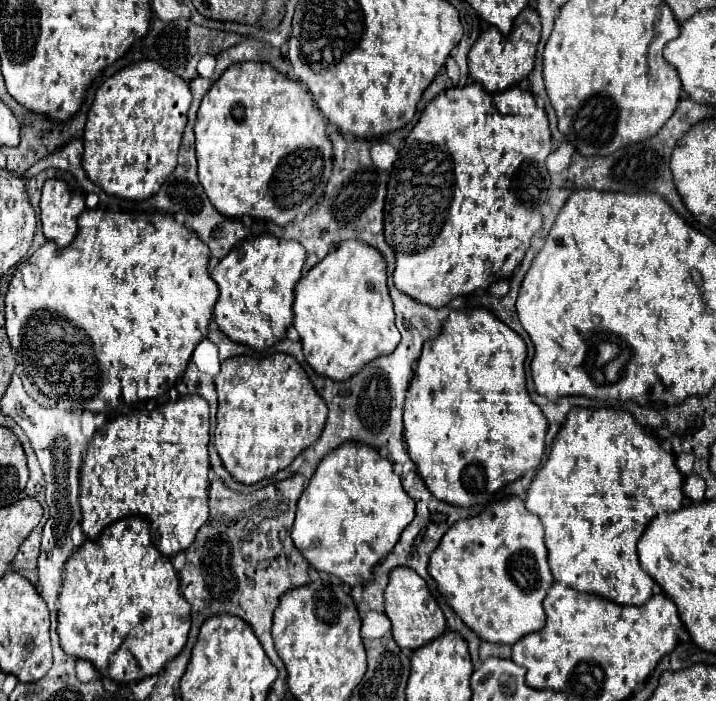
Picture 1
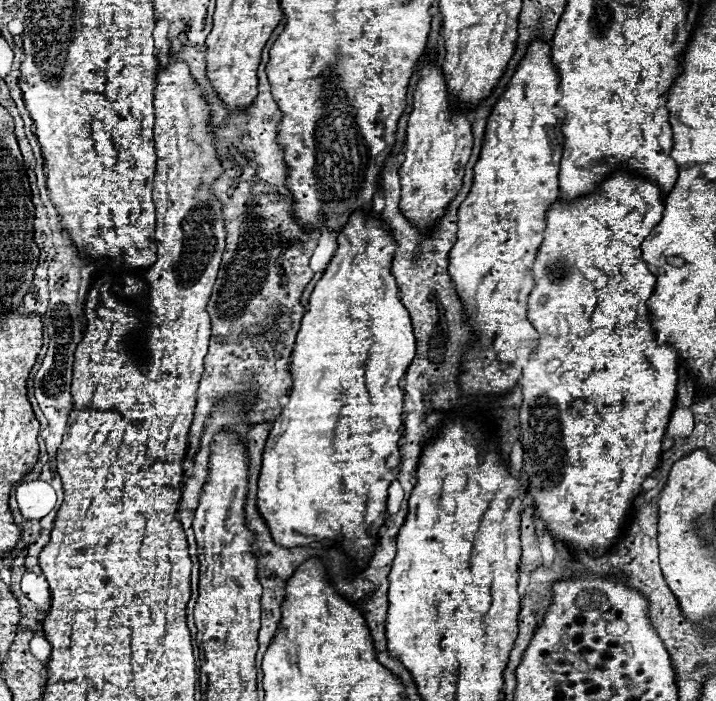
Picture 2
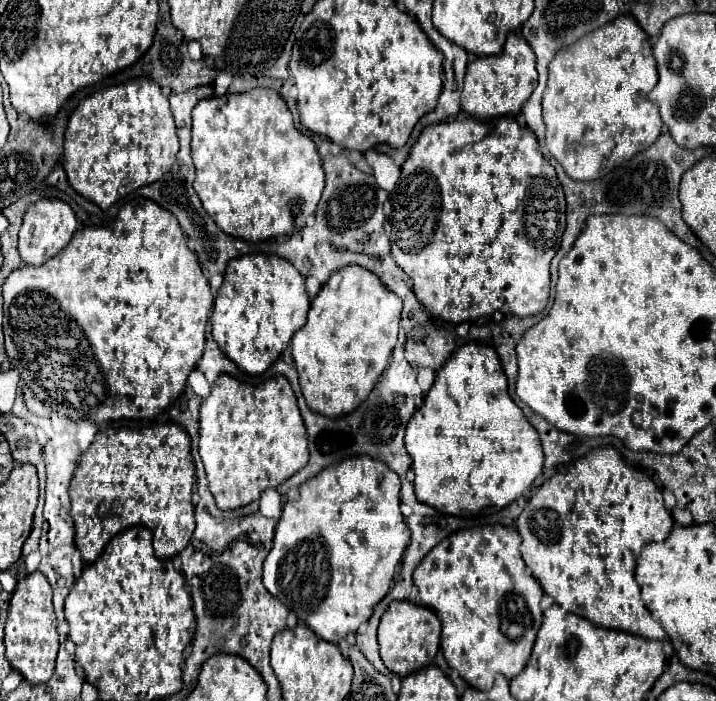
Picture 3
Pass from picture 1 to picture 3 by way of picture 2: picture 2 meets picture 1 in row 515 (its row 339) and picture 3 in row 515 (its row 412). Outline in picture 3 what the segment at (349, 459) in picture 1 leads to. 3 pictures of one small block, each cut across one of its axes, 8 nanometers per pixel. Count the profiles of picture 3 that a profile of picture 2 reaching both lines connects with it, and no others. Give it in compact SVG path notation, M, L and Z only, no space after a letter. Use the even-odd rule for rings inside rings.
M352 456L348 460L342 460L342 462L336 462L336 464L328 466L328 468L324 468L318 476L306 480L298 488L298 494L300 494L298 500L292 500L292 502L284 504L282 516L280 516L280 520L276 524L276 530L274 530L272 550L268 552L268 556L264 560L264 566L262 566L262 582L264 582L266 590L270 594L274 594L284 606L288 606L298 616L298 620L302 624L312 628L320 638L338 644L338 640L346 638L350 632L356 632L358 626L372 616L374 606L388 594L394 570L400 564L400 560L402 560L402 556L404 556L404 552L406 552L406 548L410 544L410 530L408 530L408 526L404 522L404 516L400 514L400 478L384 462L376 462L370 456Z

